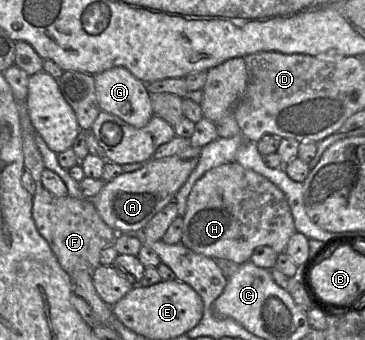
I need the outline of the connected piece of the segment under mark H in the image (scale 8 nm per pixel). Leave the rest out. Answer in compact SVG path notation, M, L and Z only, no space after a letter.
M232 162L210 169L194 184L187 199L180 243L195 253L213 259L228 259L241 265L249 261L259 246L270 246L278 254L285 252L290 237L296 232L291 209L282 190L252 169Z

